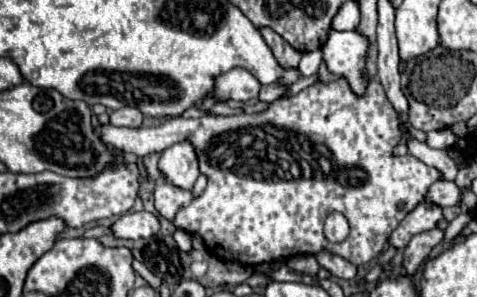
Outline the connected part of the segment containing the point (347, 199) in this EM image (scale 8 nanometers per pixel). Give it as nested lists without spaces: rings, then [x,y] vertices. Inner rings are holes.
[[[341,77],[331,83],[311,85],[295,97],[281,97],[273,101],[267,111],[255,115],[203,115],[199,119],[173,117],[157,127],[141,129],[103,125],[99,133],[105,145],[137,157],[147,157],[155,151],[161,153],[173,143],[189,139],[197,147],[197,153],[205,155],[199,157],[199,165],[209,181],[205,191],[195,197],[191,205],[177,211],[173,225],[199,235],[207,251],[219,255],[219,259],[241,265],[285,261],[295,255],[315,255],[323,249],[351,261],[353,265],[363,265],[381,253],[391,231],[401,223],[407,211],[427,197],[431,183],[441,179],[437,169],[427,167],[413,155],[393,155],[395,145],[401,143],[399,119],[377,79],[367,81],[363,95],[355,95],[347,79]],[[333,211],[343,213],[351,225],[351,233],[343,243],[329,243],[323,235],[323,223]]]

